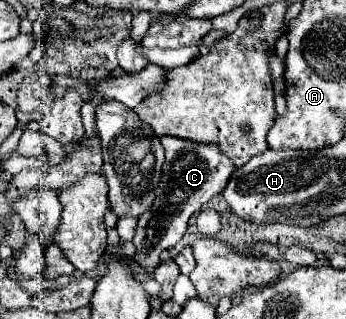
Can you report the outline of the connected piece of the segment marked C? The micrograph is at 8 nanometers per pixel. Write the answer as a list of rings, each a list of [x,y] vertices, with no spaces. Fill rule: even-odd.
[[[161,137],[161,145],[165,149],[165,163],[163,163],[163,175],[157,187],[157,199],[151,211],[145,211],[135,229],[133,245],[135,255],[131,261],[145,269],[147,275],[153,277],[153,269],[161,265],[161,253],[165,249],[171,249],[179,243],[187,229],[187,221],[191,215],[201,211],[201,207],[217,193],[221,193],[235,171],[233,163],[219,153],[217,145],[199,145],[193,141],[177,139],[177,137]]]

